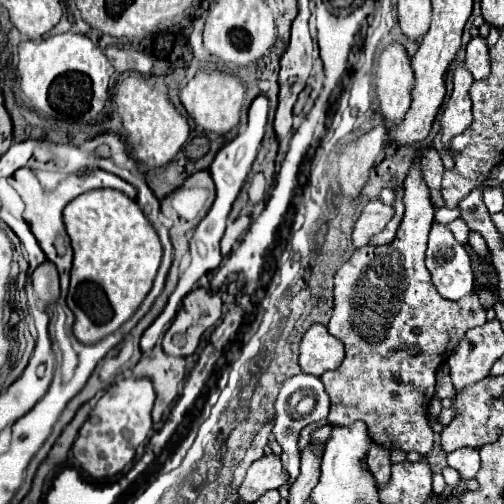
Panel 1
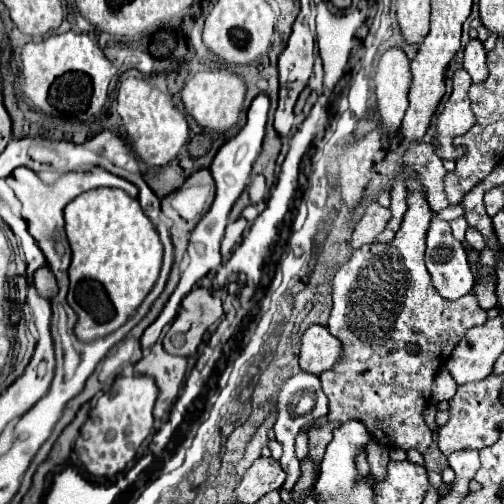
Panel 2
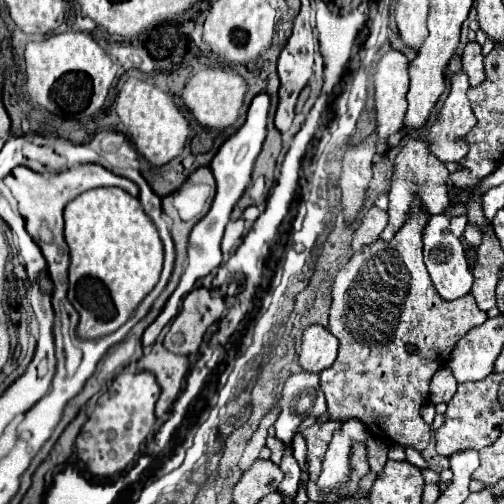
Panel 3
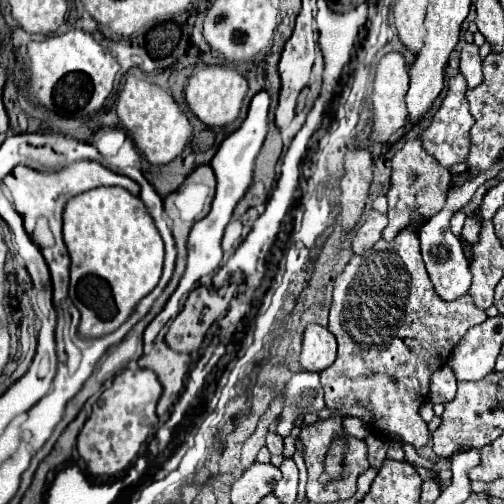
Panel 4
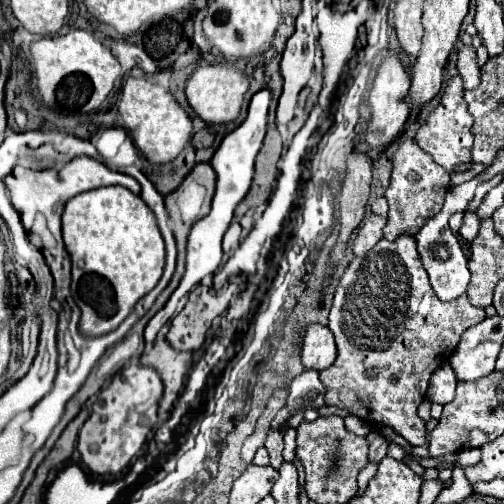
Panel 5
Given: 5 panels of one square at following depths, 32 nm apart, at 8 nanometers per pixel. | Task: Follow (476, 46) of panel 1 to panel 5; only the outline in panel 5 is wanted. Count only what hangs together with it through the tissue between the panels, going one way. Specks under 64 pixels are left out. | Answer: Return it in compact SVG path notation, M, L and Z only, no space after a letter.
M462 46L458 52L458 72L464 78L466 90L472 90L480 84L480 66L474 46Z

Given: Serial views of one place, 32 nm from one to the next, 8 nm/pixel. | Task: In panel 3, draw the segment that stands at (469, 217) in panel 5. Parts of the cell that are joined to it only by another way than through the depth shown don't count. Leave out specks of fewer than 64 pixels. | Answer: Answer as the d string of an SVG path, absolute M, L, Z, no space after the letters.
M472 224L466 226L466 230L464 230L464 238L466 238L466 242L468 242L472 248L478 248L478 246L482 244L482 232L476 230L476 226L472 226Z

